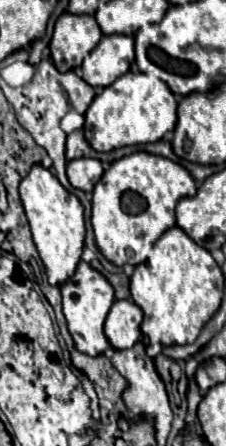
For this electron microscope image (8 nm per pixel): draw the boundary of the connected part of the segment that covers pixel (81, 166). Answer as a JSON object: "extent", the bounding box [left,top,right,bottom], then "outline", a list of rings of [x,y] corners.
{"extent":[68,158,104,192],"outline":[[[80,158],[80,160],[72,160],[68,164],[68,180],[70,184],[76,188],[76,190],[82,190],[82,192],[92,192],[92,188],[96,186],[96,182],[102,178],[104,174],[104,168],[102,168],[102,162],[100,160],[94,160],[94,158]]]}

